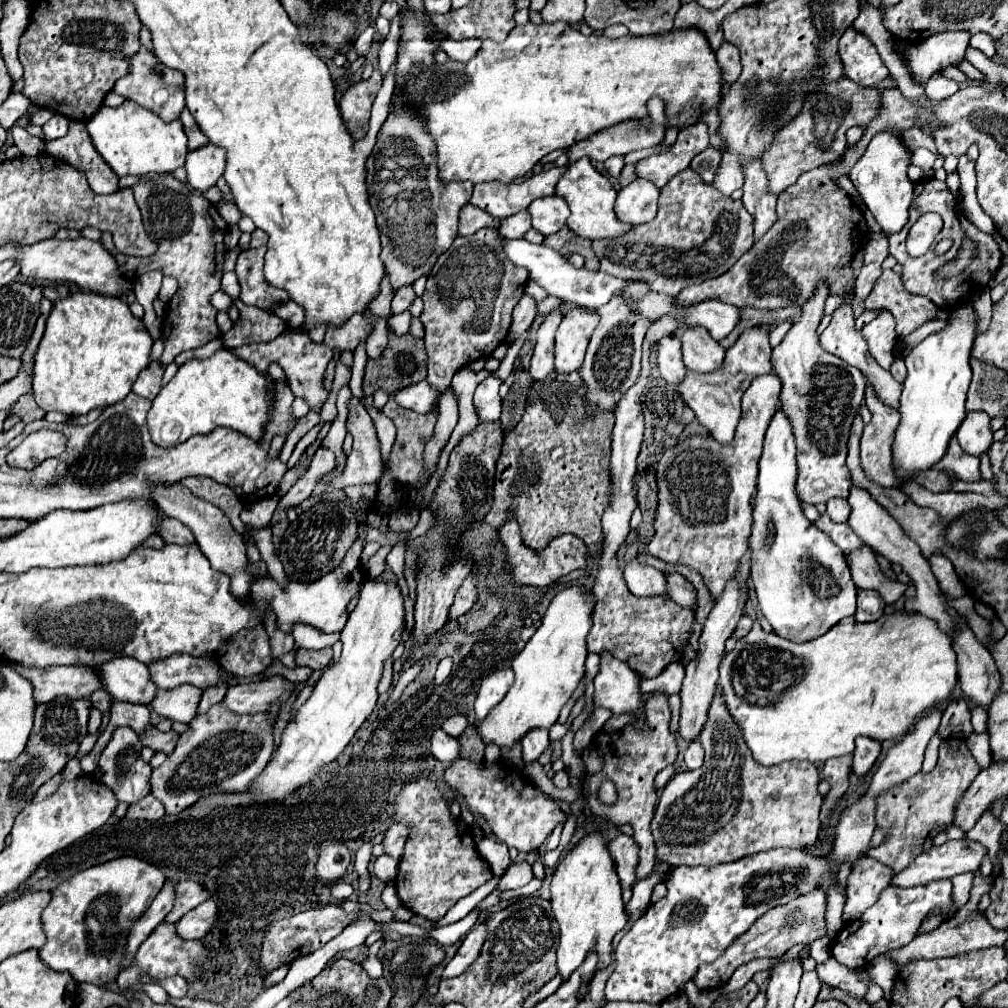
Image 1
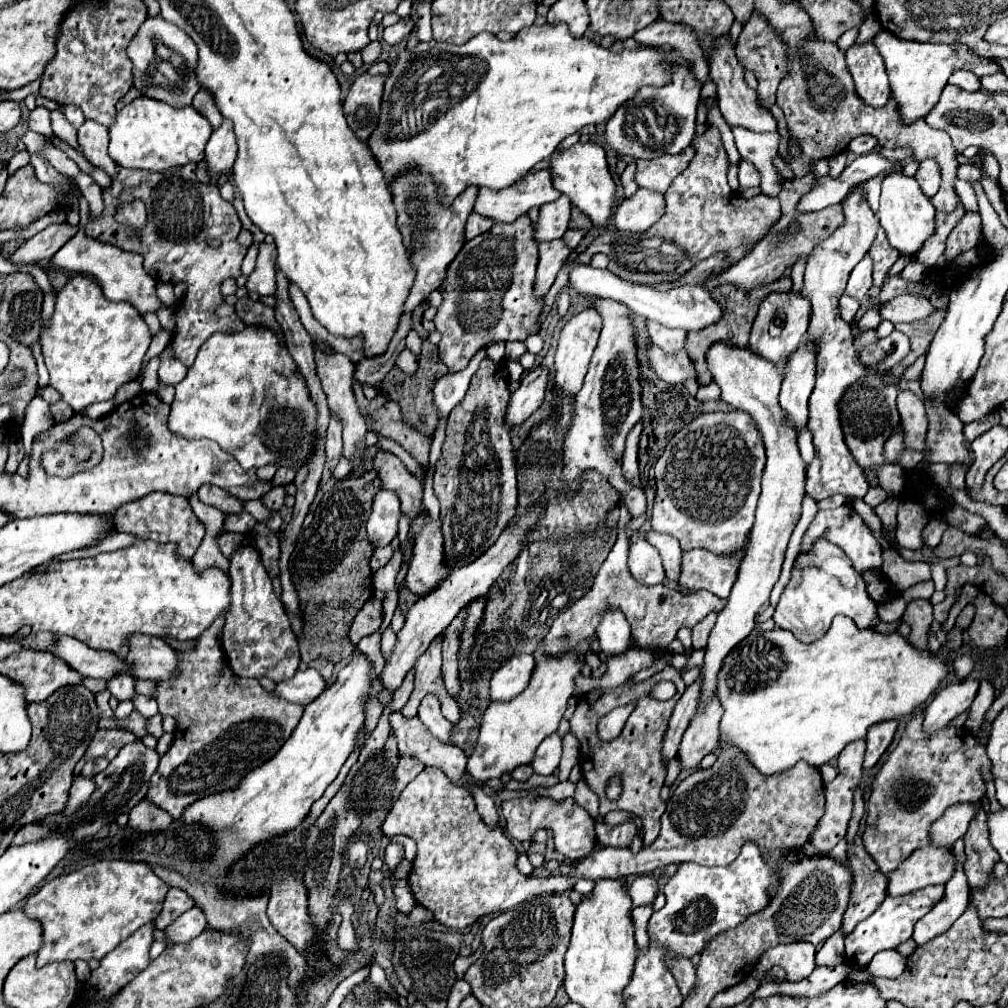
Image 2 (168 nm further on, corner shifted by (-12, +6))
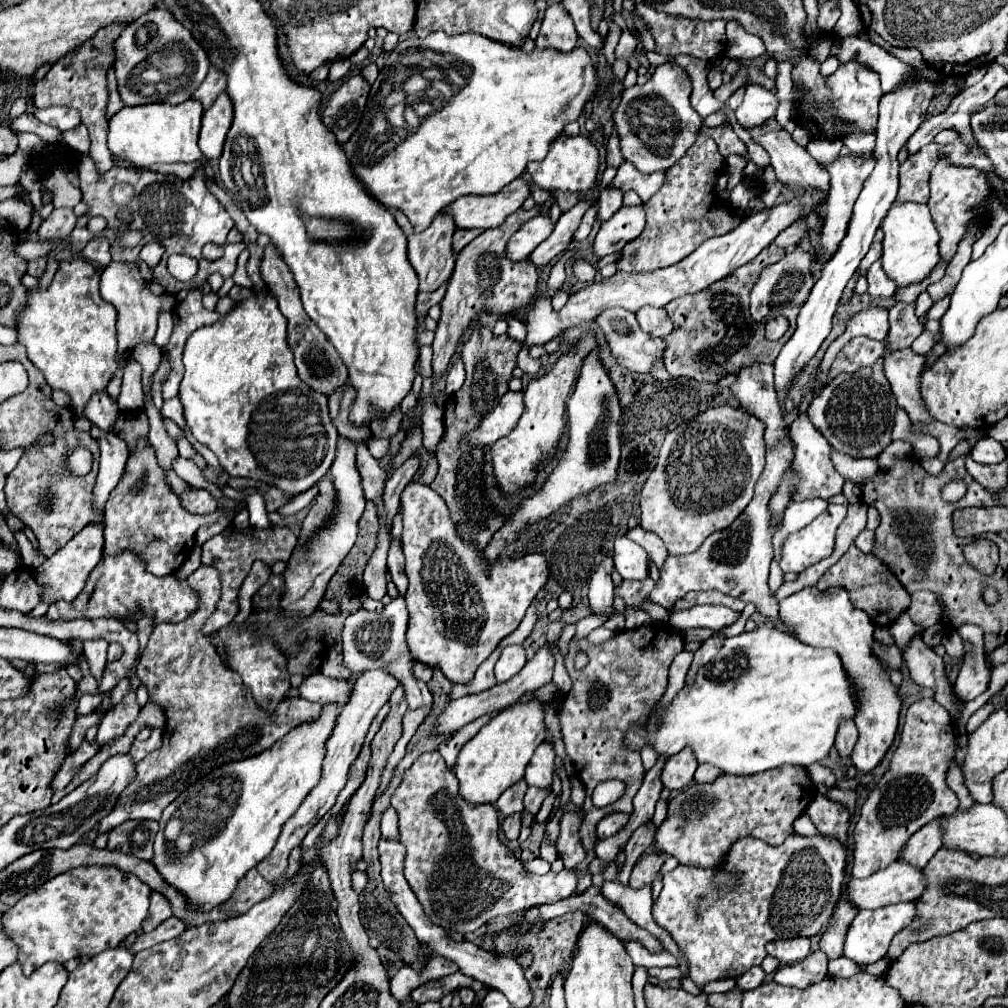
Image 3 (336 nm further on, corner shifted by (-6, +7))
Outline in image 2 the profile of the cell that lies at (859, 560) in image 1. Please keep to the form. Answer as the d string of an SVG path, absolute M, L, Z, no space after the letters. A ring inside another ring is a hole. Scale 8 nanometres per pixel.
M915 599L909 601L905 613L903 613L903 621L911 625L911 641L917 647L927 649L927 629L933 623L933 607L929 601L923 599Z

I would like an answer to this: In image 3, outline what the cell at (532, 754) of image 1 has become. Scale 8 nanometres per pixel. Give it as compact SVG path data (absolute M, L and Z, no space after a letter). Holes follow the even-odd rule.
M543 742L541 746L537 746L531 762L527 764L525 782L529 786L549 790L553 784L553 772L555 772L555 752L553 752L551 744Z

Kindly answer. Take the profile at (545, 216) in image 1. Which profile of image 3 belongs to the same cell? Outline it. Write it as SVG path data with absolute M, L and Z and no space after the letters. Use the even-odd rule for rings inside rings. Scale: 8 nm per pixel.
M537 216L531 218L529 222L525 222L525 226L521 226L521 230L517 230L509 242L507 242L507 258L513 262L521 262L527 260L529 254L551 234L553 224L549 216Z

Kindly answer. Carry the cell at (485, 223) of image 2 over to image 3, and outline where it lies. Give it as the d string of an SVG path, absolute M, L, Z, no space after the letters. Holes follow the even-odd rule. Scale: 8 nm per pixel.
M457 230L453 234L453 254L459 254L473 238L477 238L483 230Z

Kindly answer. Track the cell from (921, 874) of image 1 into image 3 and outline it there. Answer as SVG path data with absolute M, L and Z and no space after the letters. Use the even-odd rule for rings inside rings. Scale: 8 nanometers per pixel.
M895 860L885 870L879 870L865 880L855 880L853 878L847 884L847 900L857 910L877 910L877 908L883 908L883 906L889 906L889 904L913 902L913 900L919 898L921 890L925 890L925 878L923 878L921 870L915 868L915 866L909 866L907 862Z

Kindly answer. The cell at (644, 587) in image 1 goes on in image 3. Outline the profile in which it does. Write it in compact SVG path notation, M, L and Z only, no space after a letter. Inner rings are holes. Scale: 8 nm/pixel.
M621 536L615 542L613 550L615 568L623 580L645 580L649 576L649 556L633 540Z

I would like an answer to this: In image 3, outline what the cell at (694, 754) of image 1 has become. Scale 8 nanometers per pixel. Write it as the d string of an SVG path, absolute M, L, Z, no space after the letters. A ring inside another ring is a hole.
M699 766L697 772L695 772L695 782L701 782L701 784L707 784L707 782L713 782L715 778L721 776L721 770L717 770L715 766Z

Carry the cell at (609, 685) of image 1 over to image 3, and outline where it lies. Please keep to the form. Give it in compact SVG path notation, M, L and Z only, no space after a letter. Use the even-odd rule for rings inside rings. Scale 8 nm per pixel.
M607 556L597 572L591 578L589 586L589 604L593 606L593 612L599 616L607 616L605 610L613 606L613 582L611 582L611 572L613 572L613 558Z

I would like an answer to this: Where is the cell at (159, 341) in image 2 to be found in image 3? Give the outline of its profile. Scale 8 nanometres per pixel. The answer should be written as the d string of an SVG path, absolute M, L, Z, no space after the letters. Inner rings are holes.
M135 360L123 368L123 386L117 402L123 412L139 412L145 406L141 390L141 366L137 366Z

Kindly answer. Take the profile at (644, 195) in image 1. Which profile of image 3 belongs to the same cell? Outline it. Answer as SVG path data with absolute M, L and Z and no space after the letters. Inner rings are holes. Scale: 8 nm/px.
M623 206L609 222L601 224L595 236L593 252L597 258L619 252L625 244L635 240L645 228L643 206Z

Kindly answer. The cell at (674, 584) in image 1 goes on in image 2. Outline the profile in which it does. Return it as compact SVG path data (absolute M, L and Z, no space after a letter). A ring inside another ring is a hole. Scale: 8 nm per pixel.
M649 531L645 535L645 539L659 551L659 555L663 559L667 579L677 583L679 577L681 577L681 559L683 559L683 551L679 547L679 541L675 537L671 537L671 535L655 533L655 531Z

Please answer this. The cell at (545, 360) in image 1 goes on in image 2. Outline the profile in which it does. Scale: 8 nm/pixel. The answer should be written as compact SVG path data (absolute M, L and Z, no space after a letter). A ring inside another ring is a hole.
M545 365L533 367L523 379L519 389L511 395L509 407L507 407L507 425L519 425L523 423L533 411L539 409L543 403L543 395L549 387L551 371Z

